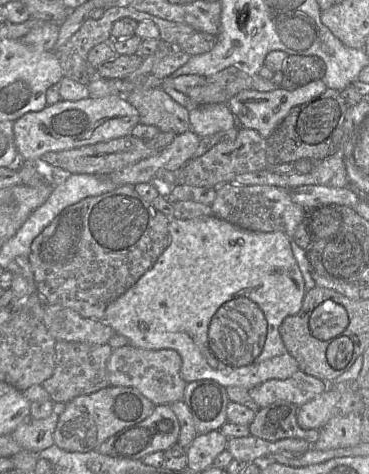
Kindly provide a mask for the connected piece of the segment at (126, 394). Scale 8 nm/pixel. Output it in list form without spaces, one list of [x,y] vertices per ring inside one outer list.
[[[109,385],[96,392],[77,396],[66,403],[59,415],[53,434],[54,444],[68,452],[96,450],[109,437],[147,418],[154,407],[149,399],[132,387]]]

